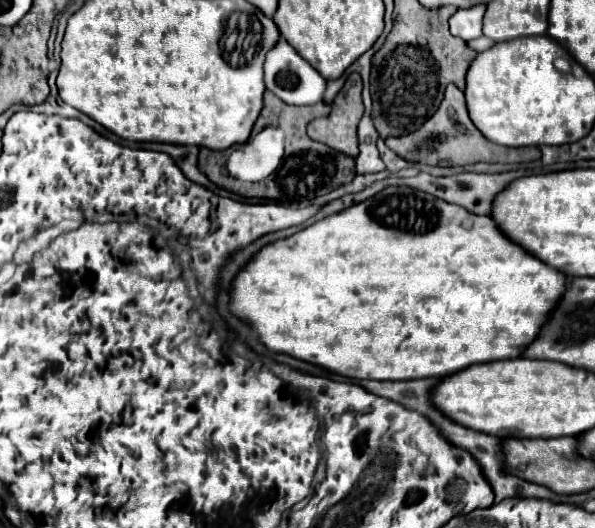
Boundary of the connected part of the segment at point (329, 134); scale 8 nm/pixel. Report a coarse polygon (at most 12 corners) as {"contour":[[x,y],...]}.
{"contour":[[346,79],[328,117],[308,125],[310,139],[356,159],[364,115],[362,79]]}

